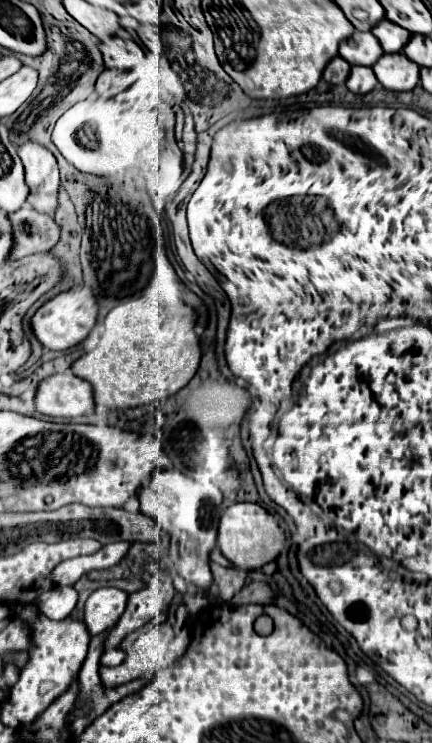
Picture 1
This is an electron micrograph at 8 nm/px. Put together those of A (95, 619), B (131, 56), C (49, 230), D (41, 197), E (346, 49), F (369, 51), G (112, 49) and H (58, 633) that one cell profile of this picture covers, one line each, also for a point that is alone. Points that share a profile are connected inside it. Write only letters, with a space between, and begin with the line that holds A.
A
B G
C
D
E F
H

